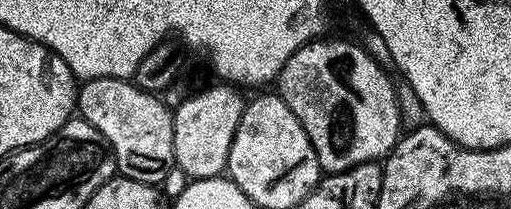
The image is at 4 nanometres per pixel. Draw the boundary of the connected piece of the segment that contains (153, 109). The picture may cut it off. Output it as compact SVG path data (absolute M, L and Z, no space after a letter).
M99 78L84 81L77 90L75 106L80 117L95 126L110 146L116 158L118 173L141 183L160 185L175 166L174 124L170 107L154 93L142 90L128 79Z

